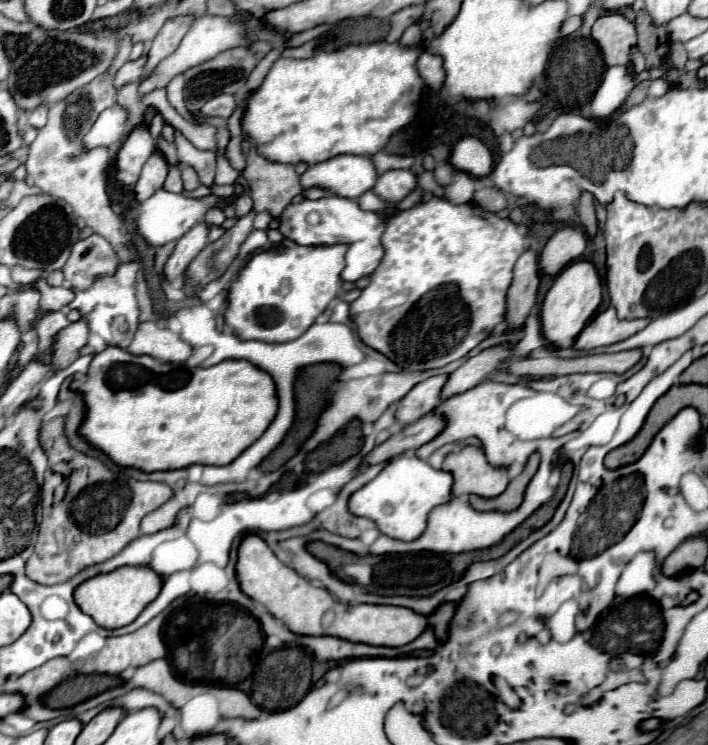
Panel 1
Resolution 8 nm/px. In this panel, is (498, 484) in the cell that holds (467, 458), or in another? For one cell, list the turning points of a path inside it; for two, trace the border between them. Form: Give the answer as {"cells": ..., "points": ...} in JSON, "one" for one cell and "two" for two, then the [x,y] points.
{"cells":"one","points":[[479,476]]}

